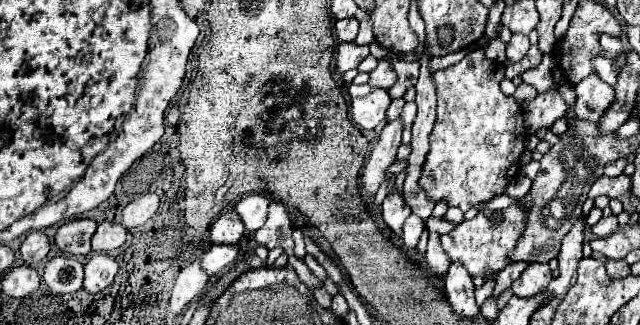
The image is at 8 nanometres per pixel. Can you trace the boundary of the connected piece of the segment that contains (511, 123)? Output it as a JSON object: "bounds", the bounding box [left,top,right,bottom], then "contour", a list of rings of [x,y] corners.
{"bounds":[419,49,526,211],"contour":[[[483,49],[469,51],[463,57],[463,61],[459,61],[457,65],[433,73],[437,89],[437,119],[429,135],[431,149],[427,153],[419,177],[419,185],[433,201],[445,199],[449,205],[467,211],[469,205],[479,205],[495,195],[501,195],[509,185],[509,181],[518,175],[521,166],[520,157],[525,150],[525,140],[521,138],[526,135],[526,129],[523,112],[517,105],[515,97],[505,95],[499,89],[499,81],[503,78],[505,78],[505,68],[503,71],[500,66],[499,71],[495,63],[487,61]]]}

